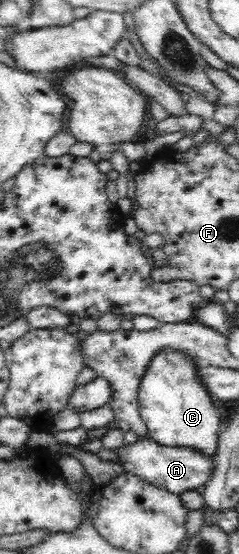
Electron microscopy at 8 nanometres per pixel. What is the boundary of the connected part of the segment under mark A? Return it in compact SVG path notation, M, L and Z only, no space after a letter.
M138 439L133 443L123 443L114 450L116 450L116 457L112 461L120 464L126 474L132 474L158 489L164 488L173 494L195 490L200 485L204 485L212 473L213 458L210 456L204 456L202 452L196 452L190 448L166 447L152 439Z

